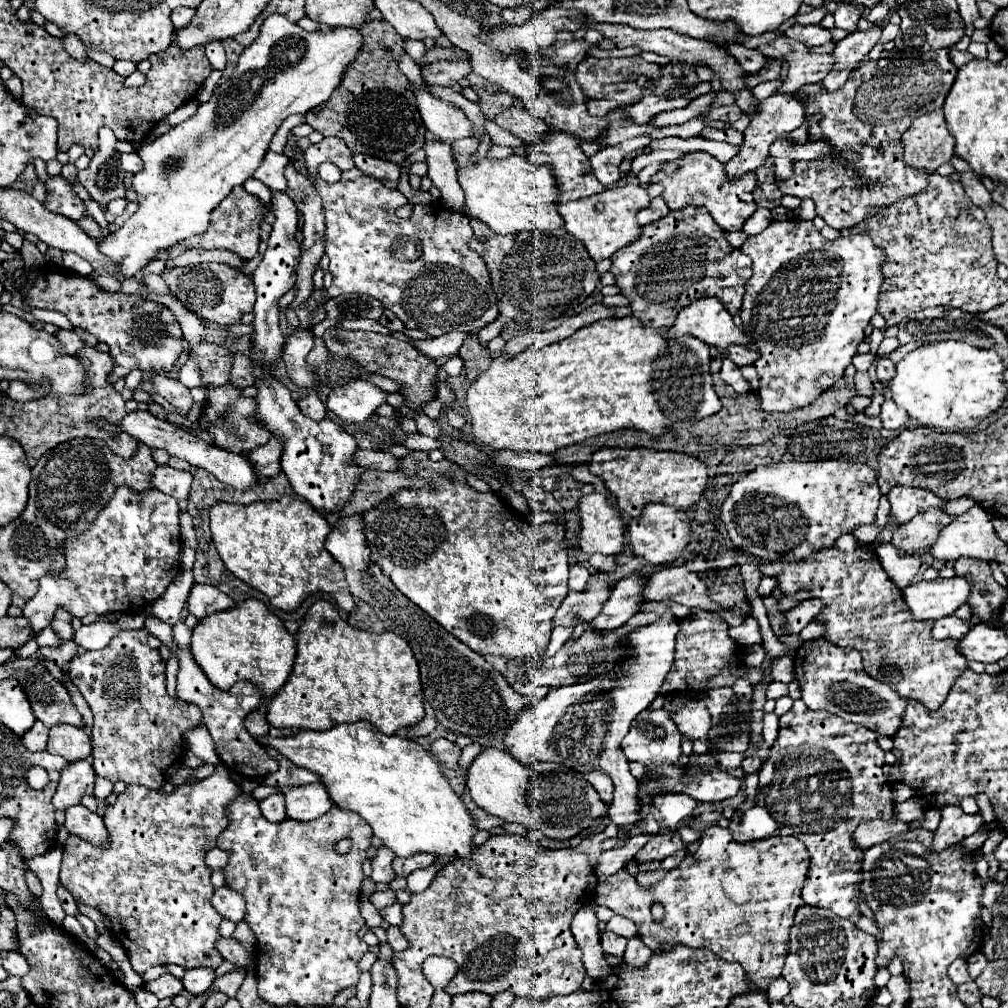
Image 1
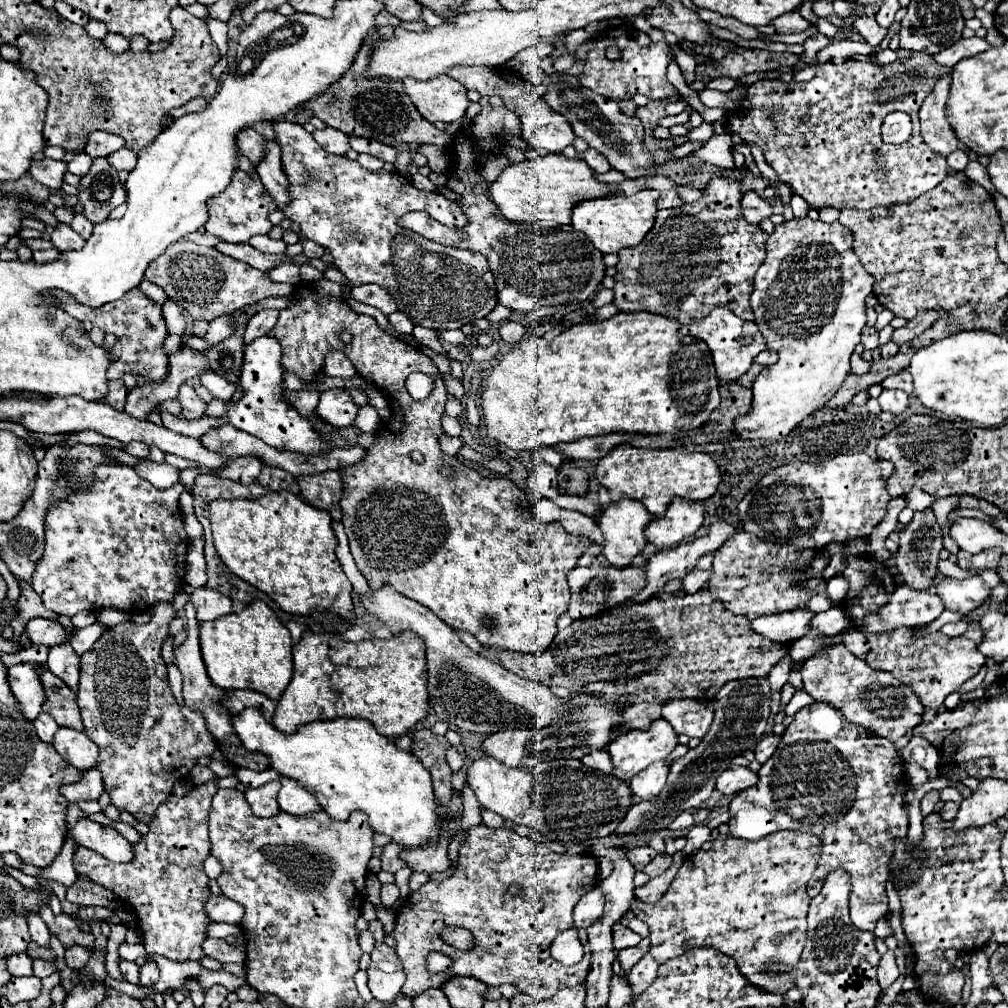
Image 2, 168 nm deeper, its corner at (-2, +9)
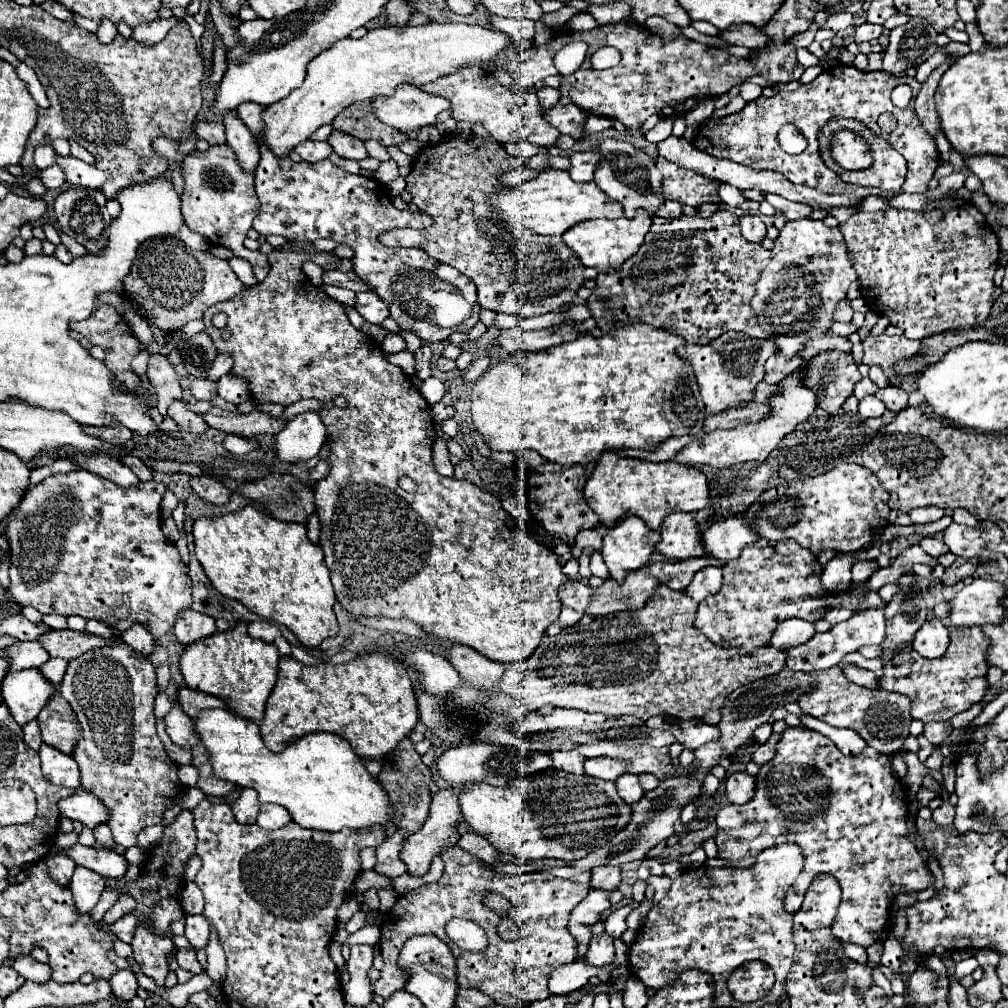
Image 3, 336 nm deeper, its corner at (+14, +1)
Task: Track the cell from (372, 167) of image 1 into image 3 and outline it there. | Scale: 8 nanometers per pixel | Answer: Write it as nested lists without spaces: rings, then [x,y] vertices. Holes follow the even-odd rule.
[[[334,129],[330,133],[330,137],[328,137],[328,143],[344,159],[356,159],[356,161],[360,161],[360,159],[368,157],[368,153],[364,149],[364,143],[360,139],[356,139],[356,137],[348,135],[348,133],[340,133],[340,131]]]

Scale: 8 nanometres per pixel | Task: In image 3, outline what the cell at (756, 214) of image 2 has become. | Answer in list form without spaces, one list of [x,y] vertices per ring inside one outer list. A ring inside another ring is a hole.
[[[744,215],[740,217],[740,227],[742,227],[742,235],[746,241],[758,243],[766,237],[766,225],[760,217],[756,215]]]

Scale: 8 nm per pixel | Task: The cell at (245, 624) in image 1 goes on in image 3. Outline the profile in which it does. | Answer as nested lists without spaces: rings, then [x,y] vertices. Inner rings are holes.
[[[238,623],[230,631],[214,633],[212,637],[184,649],[180,657],[180,671],[186,687],[216,695],[230,711],[244,719],[262,721],[266,699],[270,697],[278,675],[278,649],[272,643],[250,637],[246,625]]]

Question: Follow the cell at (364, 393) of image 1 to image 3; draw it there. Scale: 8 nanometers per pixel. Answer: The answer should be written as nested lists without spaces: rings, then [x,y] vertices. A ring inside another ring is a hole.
[[[310,411],[294,417],[278,435],[274,443],[274,455],[284,463],[308,461],[318,455],[326,441],[326,429],[320,415]]]

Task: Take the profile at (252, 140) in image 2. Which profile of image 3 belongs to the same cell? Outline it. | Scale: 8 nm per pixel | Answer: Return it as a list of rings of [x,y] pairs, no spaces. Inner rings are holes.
[[[196,121],[194,123],[194,133],[202,139],[206,139],[210,145],[222,145],[226,143],[224,135],[224,125],[220,121]]]

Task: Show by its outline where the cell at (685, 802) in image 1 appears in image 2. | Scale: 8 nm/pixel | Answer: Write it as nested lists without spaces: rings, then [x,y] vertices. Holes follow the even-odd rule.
[[[660,761],[656,765],[650,765],[648,769],[644,769],[644,773],[638,773],[636,777],[632,777],[630,781],[630,789],[638,799],[654,799],[660,795],[660,791],[666,785],[668,779],[668,763]]]

